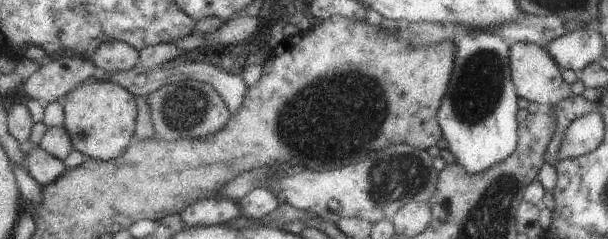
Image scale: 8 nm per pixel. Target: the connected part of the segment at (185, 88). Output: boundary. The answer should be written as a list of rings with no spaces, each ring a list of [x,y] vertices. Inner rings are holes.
[[[187,79],[163,85],[146,96],[155,137],[165,140],[204,139],[221,130],[230,119],[217,91],[201,81]]]

